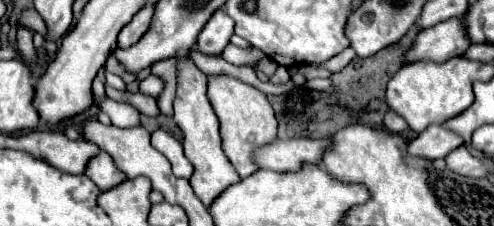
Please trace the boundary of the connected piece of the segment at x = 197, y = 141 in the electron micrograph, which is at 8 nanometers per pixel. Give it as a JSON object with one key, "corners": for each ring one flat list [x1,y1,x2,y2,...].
{"corners":[[188,57,178,63,178,89,176,89,176,103,174,103,174,121,184,133,184,153,188,161,194,165,194,175,190,177,190,185,194,187,198,199,210,207,212,199,216,199,226,187,238,183,240,177,234,171,232,163,226,159,222,151,222,137,218,129,218,117,208,101,208,75,204,75]]}

